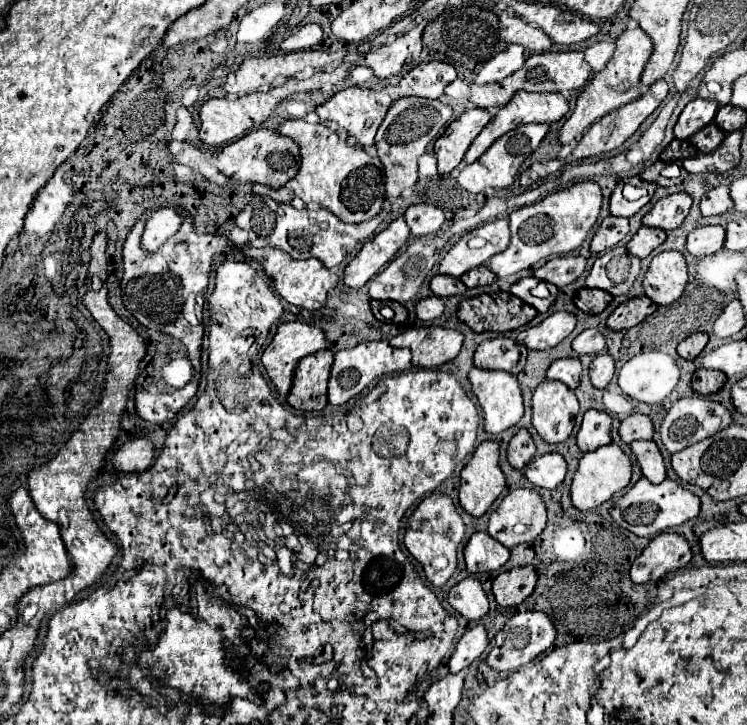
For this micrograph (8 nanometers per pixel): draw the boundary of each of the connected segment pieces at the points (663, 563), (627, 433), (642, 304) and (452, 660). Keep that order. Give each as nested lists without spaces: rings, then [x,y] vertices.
[[[677,533],[657,535],[631,565],[631,581],[659,581],[671,571],[683,569],[691,561],[689,543]]]
[[[633,413],[627,419],[623,419],[619,427],[619,437],[625,443],[633,443],[637,439],[653,439],[653,423],[647,415]]]
[[[639,295],[639,297],[633,297],[625,303],[621,303],[607,319],[607,327],[613,329],[613,331],[625,331],[625,329],[631,329],[635,325],[639,325],[645,317],[649,317],[653,311],[657,309],[657,305],[645,297],[645,295]]]
[[[481,623],[473,625],[463,633],[463,637],[457,641],[453,655],[447,661],[447,667],[451,673],[459,673],[461,669],[469,667],[487,647],[489,639],[485,633],[485,627]]]

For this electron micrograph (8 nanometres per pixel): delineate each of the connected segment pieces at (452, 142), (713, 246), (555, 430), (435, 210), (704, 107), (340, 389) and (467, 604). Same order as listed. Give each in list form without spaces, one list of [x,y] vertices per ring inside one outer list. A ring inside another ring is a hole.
[[[469,109],[445,129],[445,133],[435,141],[435,157],[439,161],[441,175],[451,173],[463,161],[469,145],[491,117],[493,115],[487,109]]]
[[[721,225],[715,227],[697,227],[687,235],[687,251],[691,255],[703,257],[717,253],[725,243],[725,229]]]
[[[543,381],[535,389],[535,393],[533,393],[533,427],[541,435],[543,441],[547,441],[547,443],[565,441],[575,427],[575,423],[571,423],[571,421],[577,413],[579,413],[579,401],[577,401],[575,393],[569,387],[565,387],[561,381]]]
[[[419,203],[419,205],[411,205],[405,211],[405,221],[411,229],[413,235],[429,235],[441,229],[445,215],[439,207],[429,205],[429,203]]]
[[[693,99],[685,105],[681,111],[677,123],[675,123],[675,137],[677,139],[689,139],[693,133],[697,133],[701,127],[705,127],[709,121],[713,121],[713,115],[717,113],[719,103],[711,99]]]
[[[371,341],[371,343],[361,343],[353,349],[343,349],[343,351],[335,353],[335,361],[331,367],[329,403],[331,405],[343,405],[351,397],[361,393],[375,377],[381,377],[387,373],[403,373],[407,369],[411,369],[411,351],[391,347],[387,341]],[[355,371],[359,373],[359,377],[355,377]]]
[[[467,577],[457,585],[453,585],[447,601],[461,617],[473,623],[477,623],[489,611],[487,595],[475,577]]]

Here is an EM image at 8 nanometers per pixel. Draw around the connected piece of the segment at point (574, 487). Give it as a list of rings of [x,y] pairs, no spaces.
[[[615,443],[603,445],[601,449],[585,453],[579,459],[579,467],[577,467],[577,473],[571,483],[571,503],[579,511],[591,511],[591,509],[599,507],[601,503],[605,503],[607,499],[611,499],[613,493],[625,489],[629,485],[629,481],[631,481],[629,457]]]

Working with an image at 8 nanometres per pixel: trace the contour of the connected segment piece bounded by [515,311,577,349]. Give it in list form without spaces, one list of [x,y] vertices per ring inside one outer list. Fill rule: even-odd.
[[[567,311],[553,313],[543,323],[521,331],[515,341],[525,345],[527,349],[551,349],[575,329],[575,323],[575,315]]]

